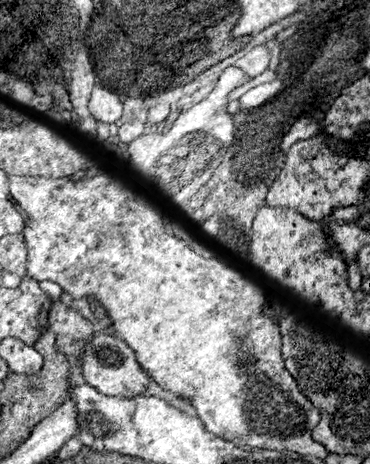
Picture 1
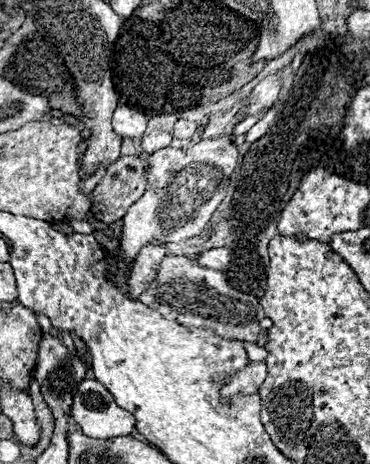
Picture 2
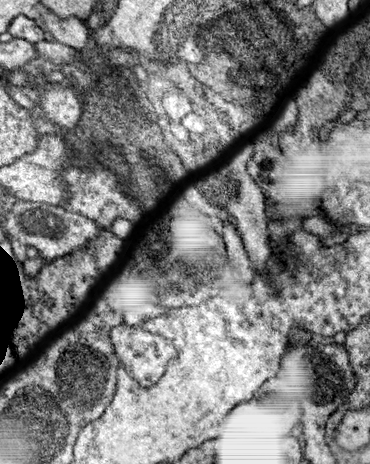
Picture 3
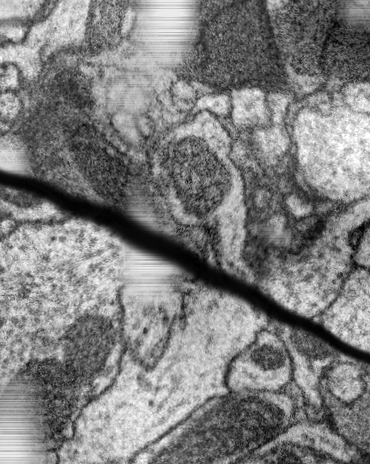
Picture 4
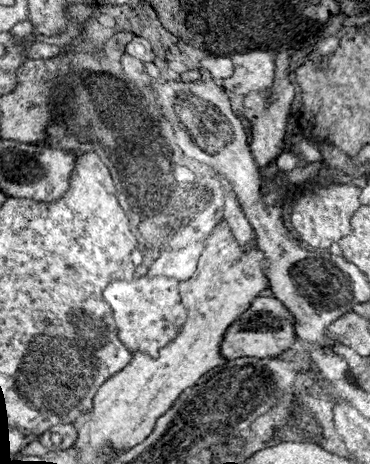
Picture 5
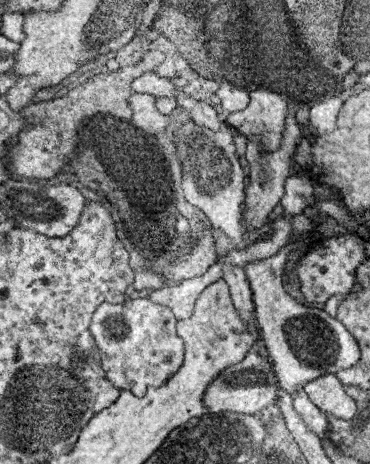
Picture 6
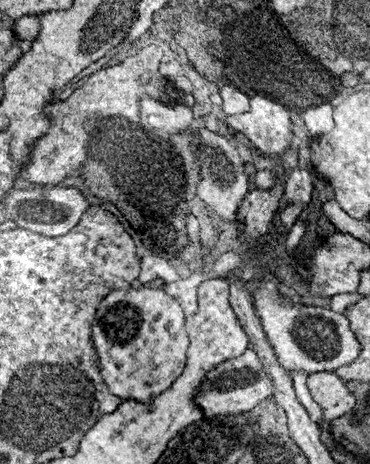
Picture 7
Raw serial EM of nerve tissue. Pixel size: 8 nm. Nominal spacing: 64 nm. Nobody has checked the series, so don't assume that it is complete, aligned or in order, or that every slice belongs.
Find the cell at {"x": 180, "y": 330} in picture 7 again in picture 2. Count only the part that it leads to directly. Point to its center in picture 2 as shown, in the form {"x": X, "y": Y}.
{"x": 247, "y": 381}

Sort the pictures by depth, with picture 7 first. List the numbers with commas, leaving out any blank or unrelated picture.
7, 6, 5, 4, 3, 2, 1

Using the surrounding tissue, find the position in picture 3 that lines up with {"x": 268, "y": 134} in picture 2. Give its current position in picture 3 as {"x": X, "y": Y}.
{"x": 158, "y": 128}

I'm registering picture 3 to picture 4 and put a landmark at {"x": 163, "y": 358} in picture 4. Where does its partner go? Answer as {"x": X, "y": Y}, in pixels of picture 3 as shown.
{"x": 161, "y": 392}

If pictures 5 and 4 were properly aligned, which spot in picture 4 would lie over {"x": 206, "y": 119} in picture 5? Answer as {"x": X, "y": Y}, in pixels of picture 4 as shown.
{"x": 209, "y": 171}

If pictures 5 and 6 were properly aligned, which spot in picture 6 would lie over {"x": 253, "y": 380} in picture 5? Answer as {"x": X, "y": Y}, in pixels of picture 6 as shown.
{"x": 238, "y": 432}

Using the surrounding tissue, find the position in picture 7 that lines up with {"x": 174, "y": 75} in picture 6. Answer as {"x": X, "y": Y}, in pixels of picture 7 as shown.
{"x": 172, "y": 72}

